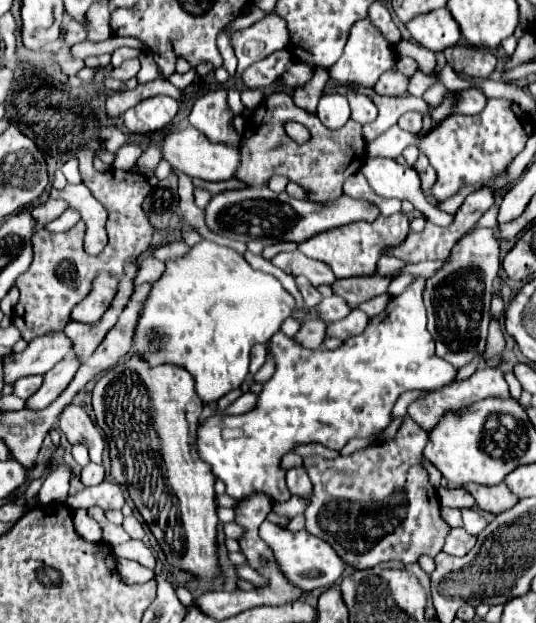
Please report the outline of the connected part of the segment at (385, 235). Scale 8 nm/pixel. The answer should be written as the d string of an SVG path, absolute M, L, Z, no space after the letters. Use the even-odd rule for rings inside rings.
M395 213L391 217L377 217L373 223L369 221L355 221L337 229L329 229L319 233L303 243L299 243L299 251L311 259L319 259L327 263L337 279L345 277L361 277L361 275L375 275L379 257L395 245L403 243L403 237L409 233L409 219L405 213Z

